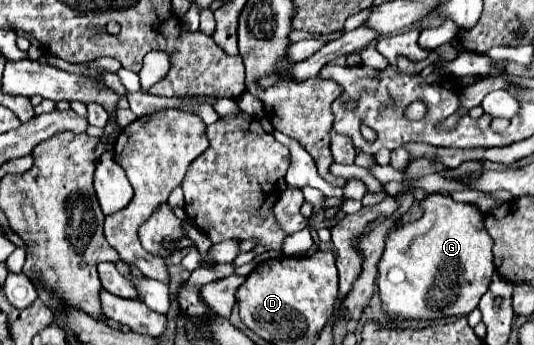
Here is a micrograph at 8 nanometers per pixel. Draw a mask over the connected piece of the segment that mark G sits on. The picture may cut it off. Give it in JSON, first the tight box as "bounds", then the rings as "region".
{"bounds":[378,193,494,319],"region":[[[430,193],[426,199],[418,201],[422,217],[406,223],[398,223],[386,237],[386,249],[378,261],[378,297],[382,311],[396,319],[446,319],[452,315],[468,315],[478,307],[480,297],[486,293],[490,277],[494,273],[492,263],[492,237],[484,227],[484,213],[472,203],[456,203],[450,195]]]}

